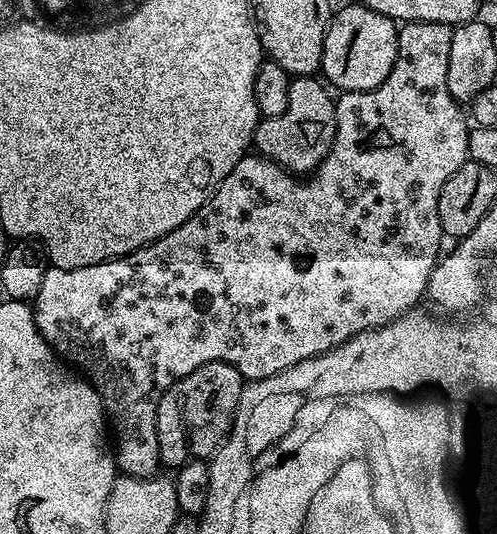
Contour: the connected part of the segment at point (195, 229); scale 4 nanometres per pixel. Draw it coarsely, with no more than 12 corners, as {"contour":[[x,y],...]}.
{"contour":[[404,22],[310,177],[48,266],[37,329],[122,474],[163,394],[273,377],[426,296],[469,159],[452,24]]}

